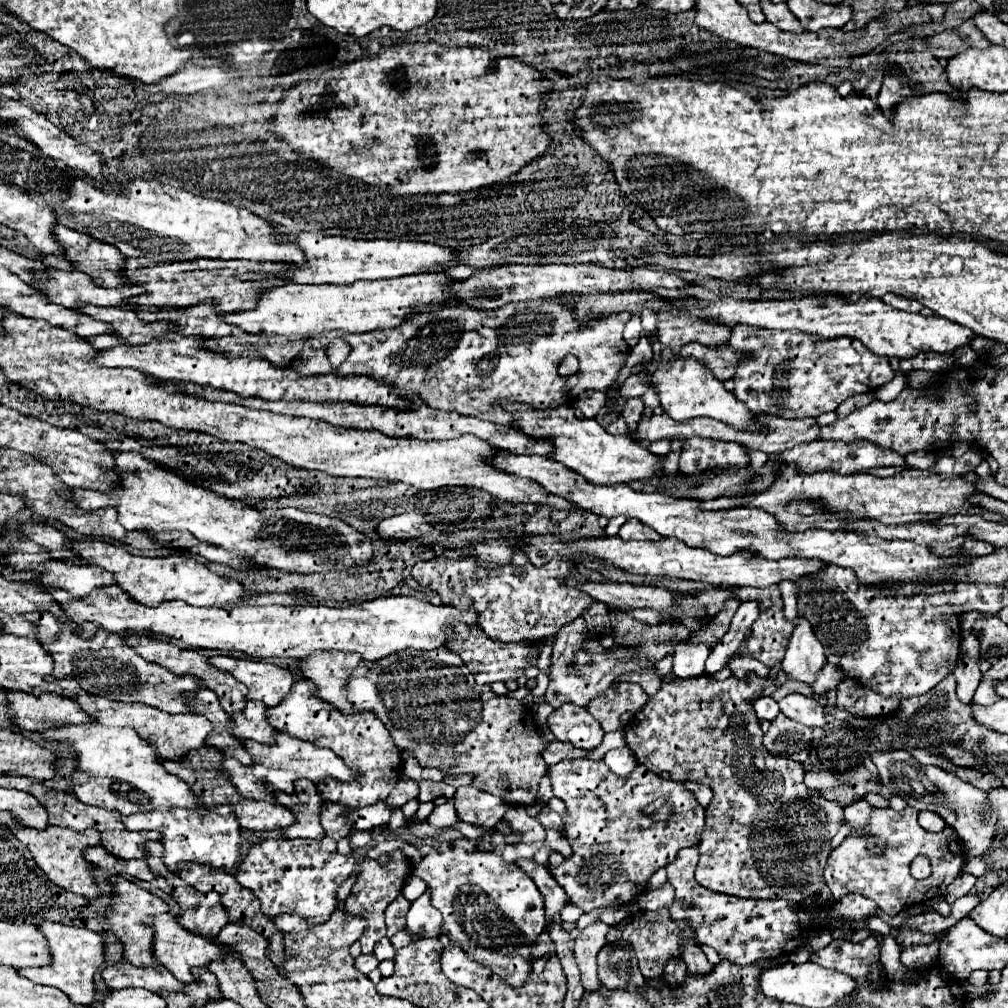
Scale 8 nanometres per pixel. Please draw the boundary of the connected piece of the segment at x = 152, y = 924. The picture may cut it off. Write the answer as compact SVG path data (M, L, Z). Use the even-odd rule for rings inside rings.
M157 914L157 916L145 918L143 924L153 930L153 954L155 954L155 958L157 958L177 980L181 980L183 984L191 982L193 976L191 976L189 970L191 970L193 966L205 968L205 966L207 966L209 962L213 962L215 958L221 958L223 952L225 952L221 946L205 940L203 936L195 936L195 934L183 930L183 928L179 926L179 922L175 920L175 916L171 916L171 914Z

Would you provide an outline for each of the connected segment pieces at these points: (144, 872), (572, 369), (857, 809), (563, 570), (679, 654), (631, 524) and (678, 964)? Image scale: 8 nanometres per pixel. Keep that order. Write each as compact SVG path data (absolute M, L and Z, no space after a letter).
M141 860L125 862L125 864L123 864L123 872L125 872L125 874L129 874L129 876L135 876L137 880L147 880L147 882L155 878L155 876L151 874L149 866L147 866L145 862L141 862Z
M566 355L559 366L559 376L573 376L579 370L579 360L573 355Z
M863 800L863 802L853 802L851 806L845 808L843 820L845 820L847 824L851 824L851 832L867 836L867 834L869 834L867 828L869 828L869 814L871 814L871 810L873 810L873 808L871 808L871 804L869 804L867 800Z
M519 552L515 554L513 566L491 566L491 562L471 562L471 558L451 560L441 554L435 560L417 562L411 568L411 576L421 586L437 592L445 606L475 610L479 614L479 626L487 636L501 642L537 642L553 636L561 626L581 616L583 610L593 604L593 598L583 594L577 586L567 588L561 584L563 580L573 580L577 584L587 580L575 566L567 566L567 562L549 562L543 570L535 570Z
M677 644L673 656L673 672L679 678L697 678L705 672L709 648L705 644Z
M635 518L627 520L621 526L619 538L623 538L623 540L659 540L659 536L655 536L655 532L651 528L647 528L645 524L637 522Z
M677 958L675 962L671 962L671 964L667 966L667 972L663 974L663 980L665 980L667 984L675 986L675 984L683 984L685 976L687 976L687 968L685 968L685 962L683 962L681 958Z

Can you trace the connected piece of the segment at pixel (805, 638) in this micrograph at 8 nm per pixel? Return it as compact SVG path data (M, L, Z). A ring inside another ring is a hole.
M799 618L787 654L781 662L783 672L793 680L813 684L815 676L825 664L827 662L825 662L823 646L819 646L819 640L815 638L815 634L811 634L811 626L807 626L803 618Z

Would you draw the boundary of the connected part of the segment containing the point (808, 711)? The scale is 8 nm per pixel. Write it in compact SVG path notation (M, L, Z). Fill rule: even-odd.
M803 694L785 696L779 702L779 708L787 718L791 718L795 722L801 722L801 724L805 724L809 728L823 728L827 724L823 706L817 700L807 698Z

